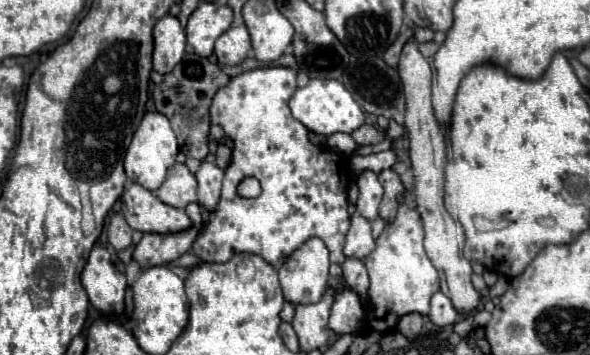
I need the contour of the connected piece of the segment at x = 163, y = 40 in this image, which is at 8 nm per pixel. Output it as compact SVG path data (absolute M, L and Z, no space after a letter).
M164 16L154 26L154 70L160 74L168 74L180 58L184 56L186 48L186 32L180 26L176 16Z

